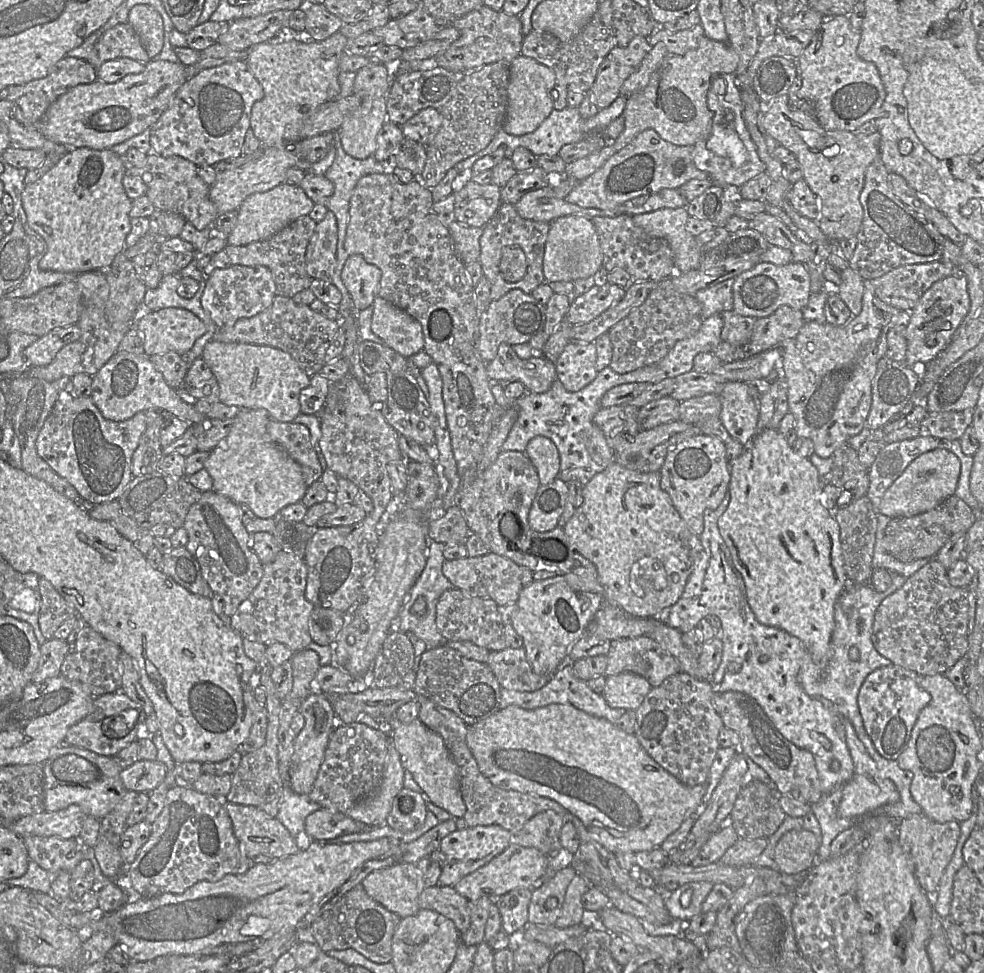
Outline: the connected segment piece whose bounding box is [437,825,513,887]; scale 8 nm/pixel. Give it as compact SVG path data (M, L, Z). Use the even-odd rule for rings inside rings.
M499 825L466 827L445 836L439 849L446 856L446 864L441 868L438 880L440 886L454 886L460 879L484 866L502 853L511 843L513 834Z

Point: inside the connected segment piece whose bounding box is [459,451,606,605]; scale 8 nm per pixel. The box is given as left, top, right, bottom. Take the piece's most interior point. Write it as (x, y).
(496, 506)

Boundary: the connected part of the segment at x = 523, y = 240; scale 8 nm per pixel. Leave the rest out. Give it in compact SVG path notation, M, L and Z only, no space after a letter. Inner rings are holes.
M502 203L492 219L483 227L480 237L480 256L478 262L482 267L484 276L490 283L491 301L498 300L510 290L519 289L530 294L541 284L545 283L543 274L543 258L545 243L550 230L550 223L536 222L522 218L514 205ZM518 245L524 251L527 258L527 271L524 277L514 283L505 281L502 277L499 265L502 249L506 246Z

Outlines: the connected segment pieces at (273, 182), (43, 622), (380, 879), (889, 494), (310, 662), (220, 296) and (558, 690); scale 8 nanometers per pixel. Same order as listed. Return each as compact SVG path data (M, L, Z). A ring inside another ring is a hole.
M287 27L282 28L274 38L247 49L246 63L264 91L264 97L253 104L250 117L250 129L260 142L262 155L238 168L217 172L216 180L209 189L209 197L219 215L238 210L242 202L254 193L264 193L284 183L287 170L295 167L299 160L294 153L294 146L300 141L300 132L307 118L320 105L340 99L338 98L340 93L338 61L341 53L345 51L348 38L338 31L324 40L302 42L294 39L296 34Z
M39 577L41 608L39 626L46 640L54 638L57 629L70 617L77 615L70 605L45 578Z
M406 862L377 869L368 874L361 884L372 899L400 918L418 912L419 897L426 887L416 864Z
M937 448L923 453L907 466L885 492L880 504L881 513L897 518L911 517L932 510L955 495L960 472L961 462L950 450Z
M303 649L294 652L291 662L293 686L285 700L300 705L311 694L311 681L321 667L319 656L313 650Z
M230 265L227 268L216 268L206 277L201 305L217 329L227 329L238 319L253 317L267 309L275 295L275 282L267 267Z
M568 660L559 665L558 670L552 675L549 682L539 690L533 692L519 692L500 688L499 709L504 709L513 705L526 710L533 710L549 704L571 704L591 716L604 718L612 724L615 724L627 711L624 708L610 707L602 694L595 693L587 686L585 681L576 678L573 674L571 662Z

